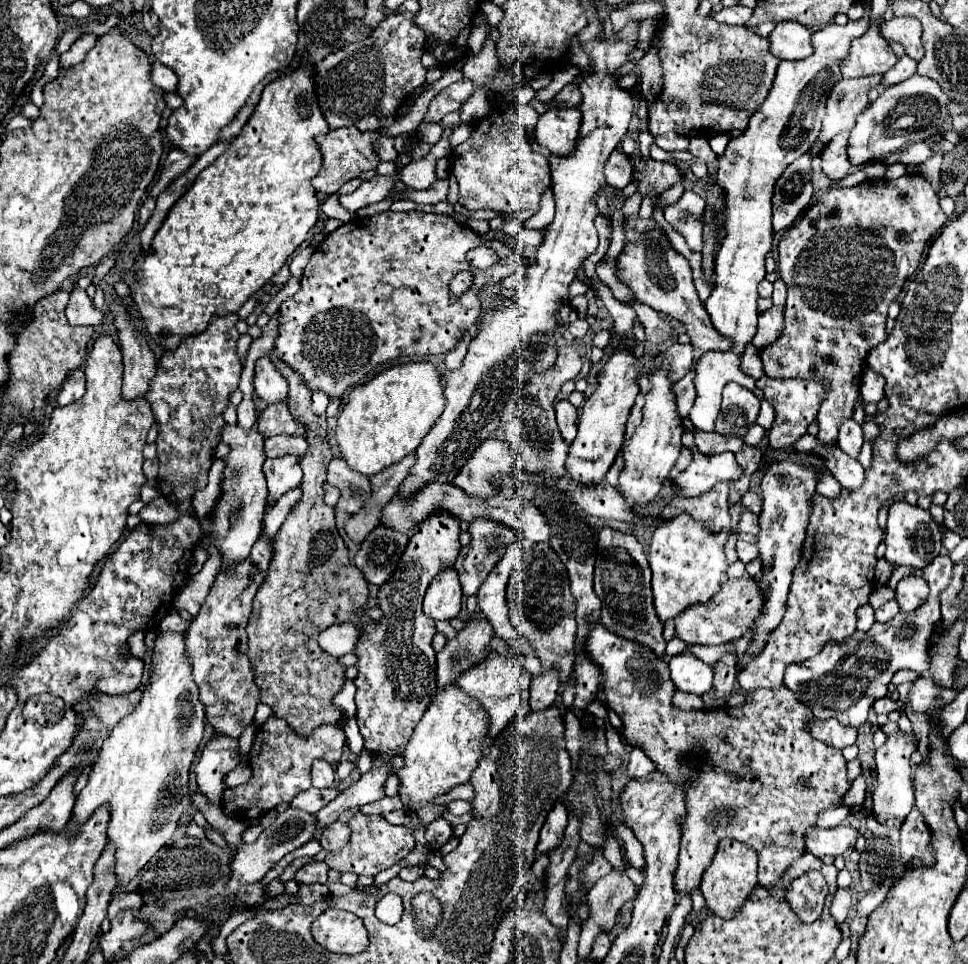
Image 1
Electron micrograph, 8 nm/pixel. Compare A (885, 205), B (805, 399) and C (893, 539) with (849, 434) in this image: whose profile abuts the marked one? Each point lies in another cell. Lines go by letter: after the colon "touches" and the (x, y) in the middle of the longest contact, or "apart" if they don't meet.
A: touches (839, 430)
B: apart
C: apart

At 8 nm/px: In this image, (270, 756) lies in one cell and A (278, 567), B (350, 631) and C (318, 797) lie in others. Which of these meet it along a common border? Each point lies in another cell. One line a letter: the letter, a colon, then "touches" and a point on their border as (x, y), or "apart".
A: touches (310, 733)
B: apart
C: touches (299, 793)

